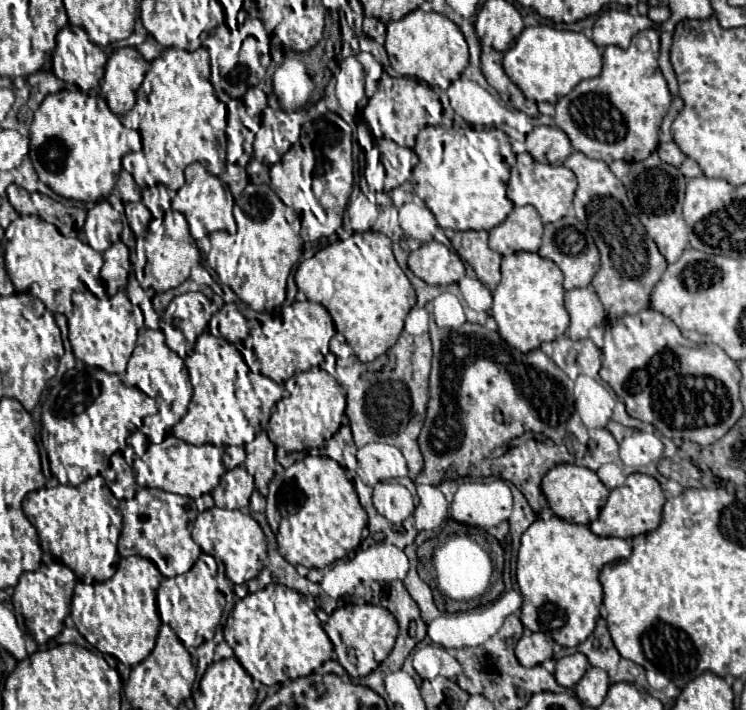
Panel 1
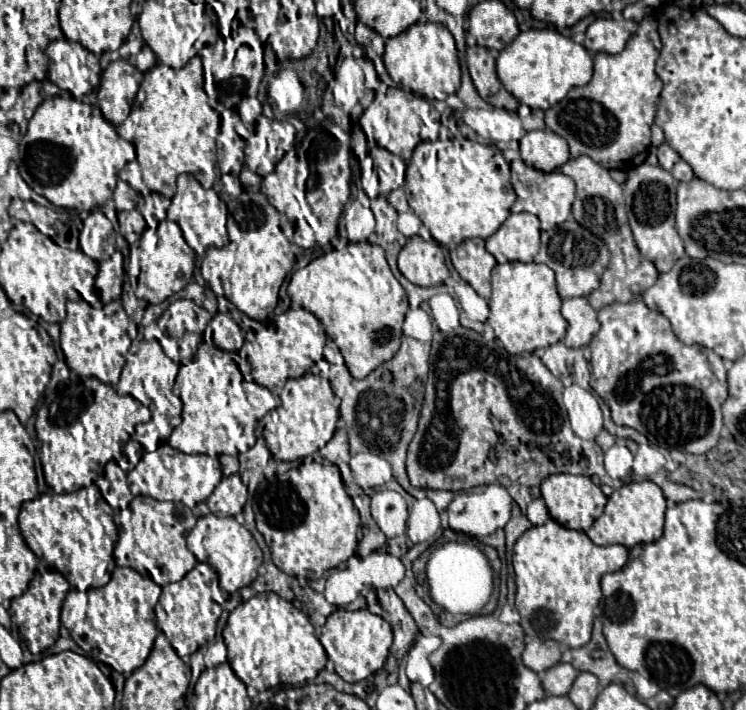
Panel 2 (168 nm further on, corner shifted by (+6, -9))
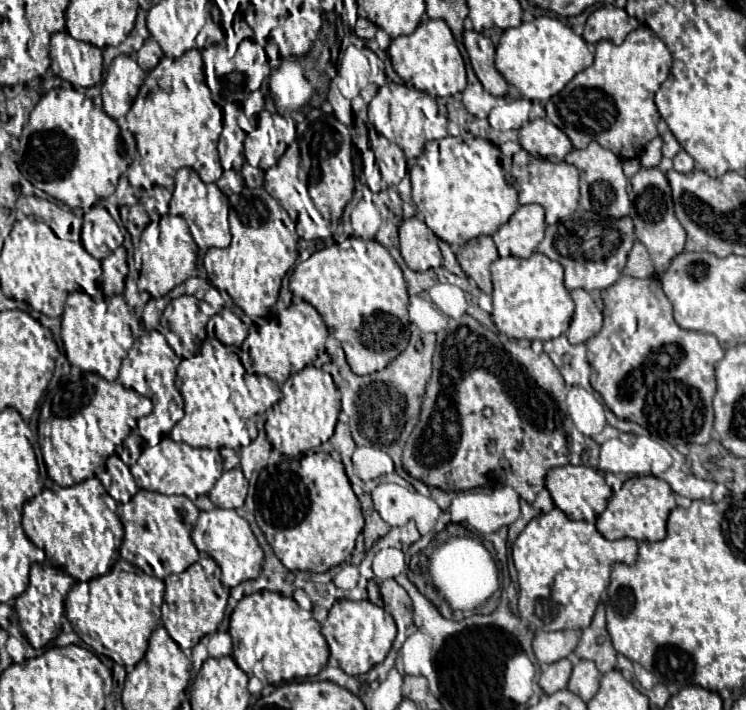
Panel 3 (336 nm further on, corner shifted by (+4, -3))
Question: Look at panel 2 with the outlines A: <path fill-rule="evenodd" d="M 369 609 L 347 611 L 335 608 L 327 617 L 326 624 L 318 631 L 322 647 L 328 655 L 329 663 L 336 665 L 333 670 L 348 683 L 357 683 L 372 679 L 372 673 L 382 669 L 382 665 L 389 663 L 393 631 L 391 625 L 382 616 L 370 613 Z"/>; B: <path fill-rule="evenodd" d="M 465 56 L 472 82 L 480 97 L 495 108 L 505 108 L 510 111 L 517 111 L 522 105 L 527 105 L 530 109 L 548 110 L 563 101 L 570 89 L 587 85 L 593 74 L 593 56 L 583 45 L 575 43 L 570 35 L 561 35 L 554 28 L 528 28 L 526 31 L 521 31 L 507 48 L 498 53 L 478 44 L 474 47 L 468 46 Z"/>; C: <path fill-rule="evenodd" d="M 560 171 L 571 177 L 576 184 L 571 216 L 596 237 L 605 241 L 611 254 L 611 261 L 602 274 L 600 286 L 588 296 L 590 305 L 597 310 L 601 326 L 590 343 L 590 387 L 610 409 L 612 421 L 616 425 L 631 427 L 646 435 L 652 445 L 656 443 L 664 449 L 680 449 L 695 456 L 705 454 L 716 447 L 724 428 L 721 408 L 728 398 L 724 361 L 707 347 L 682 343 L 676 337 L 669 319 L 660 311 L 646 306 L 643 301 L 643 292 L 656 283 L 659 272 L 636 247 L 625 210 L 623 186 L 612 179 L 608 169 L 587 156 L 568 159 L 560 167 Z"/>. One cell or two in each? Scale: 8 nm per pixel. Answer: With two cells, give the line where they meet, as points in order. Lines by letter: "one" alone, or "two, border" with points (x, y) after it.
A: one
B: two, border (496, 53), (494, 64), (497, 78), (520, 106)
C: two, border (642, 293), (638, 292), (625, 302), (615, 301), (605, 304), (597, 310)

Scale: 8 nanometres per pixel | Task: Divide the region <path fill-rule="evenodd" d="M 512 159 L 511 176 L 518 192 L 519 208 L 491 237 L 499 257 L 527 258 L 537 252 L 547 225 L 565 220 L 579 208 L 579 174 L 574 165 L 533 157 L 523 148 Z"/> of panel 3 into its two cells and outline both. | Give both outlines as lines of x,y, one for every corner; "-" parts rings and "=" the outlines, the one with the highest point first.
522,148
512,158
513,186
518,192
519,206
538,204
545,211
545,222
553,225
574,214
579,208
579,174
574,165
564,161
553,163
550,160
533,157
=
538,204
519,206
502,227
492,234
499,257
531,257
544,240
545,211

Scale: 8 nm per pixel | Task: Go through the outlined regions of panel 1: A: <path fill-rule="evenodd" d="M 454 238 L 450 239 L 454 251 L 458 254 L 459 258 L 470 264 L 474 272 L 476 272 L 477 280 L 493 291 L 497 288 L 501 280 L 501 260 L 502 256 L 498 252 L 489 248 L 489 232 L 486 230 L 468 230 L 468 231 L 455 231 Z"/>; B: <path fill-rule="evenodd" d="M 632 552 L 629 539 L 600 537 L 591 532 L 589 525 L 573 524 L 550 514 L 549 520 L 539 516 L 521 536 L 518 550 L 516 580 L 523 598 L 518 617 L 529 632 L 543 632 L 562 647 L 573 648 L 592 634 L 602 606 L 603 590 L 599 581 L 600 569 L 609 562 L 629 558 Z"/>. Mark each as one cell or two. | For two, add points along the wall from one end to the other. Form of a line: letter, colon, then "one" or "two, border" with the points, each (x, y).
A: one
B: one

